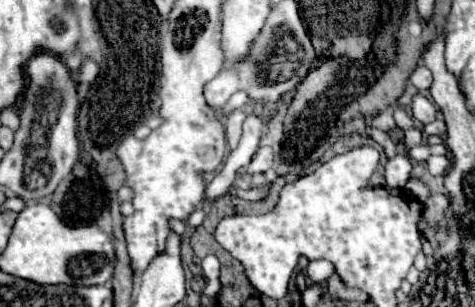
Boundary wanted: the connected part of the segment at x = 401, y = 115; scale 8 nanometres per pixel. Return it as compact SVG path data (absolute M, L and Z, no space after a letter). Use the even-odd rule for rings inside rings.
M402 105L396 107L396 111L394 111L394 119L396 119L396 125L398 125L400 129L404 129L404 131L410 129L412 123L414 123L414 121L412 121L412 115L410 115Z

